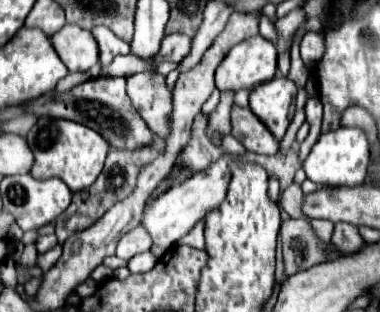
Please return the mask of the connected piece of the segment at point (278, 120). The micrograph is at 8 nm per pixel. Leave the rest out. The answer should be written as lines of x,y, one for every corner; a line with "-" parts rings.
276,76
250,92
250,110
282,140
290,120
296,98
296,84
284,76

